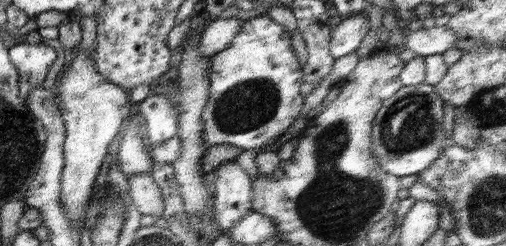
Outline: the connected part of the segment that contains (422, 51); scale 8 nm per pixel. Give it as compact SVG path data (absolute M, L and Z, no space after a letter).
M433 26L410 32L404 40L406 49L415 51L418 56L443 54L456 45L457 37L451 29L446 26Z

